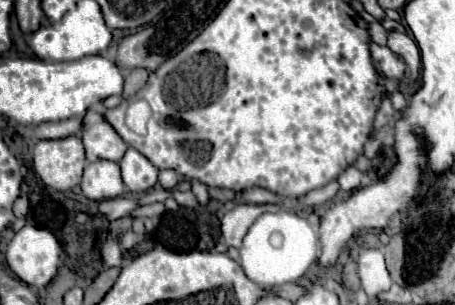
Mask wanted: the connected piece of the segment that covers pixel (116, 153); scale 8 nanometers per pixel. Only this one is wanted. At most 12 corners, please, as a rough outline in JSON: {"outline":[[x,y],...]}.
{"outline":[[88,109],[82,141],[88,161],[120,161],[128,145],[100,111]]}

